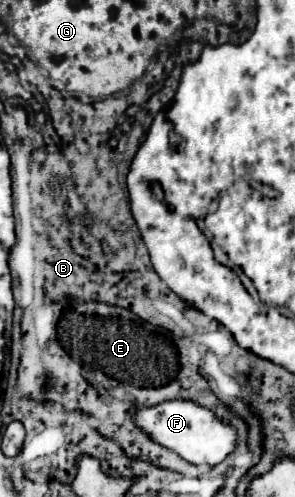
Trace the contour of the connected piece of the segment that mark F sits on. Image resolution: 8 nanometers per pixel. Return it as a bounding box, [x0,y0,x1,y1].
[132,400,238,466]

